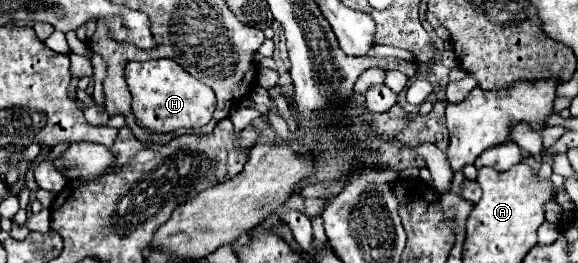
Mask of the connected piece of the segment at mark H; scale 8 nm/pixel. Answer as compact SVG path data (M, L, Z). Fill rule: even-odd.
M158 59L146 63L128 63L126 65L126 83L132 93L132 111L142 127L150 131L168 133L180 127L204 127L214 113L216 97L202 81L186 73L172 59Z

